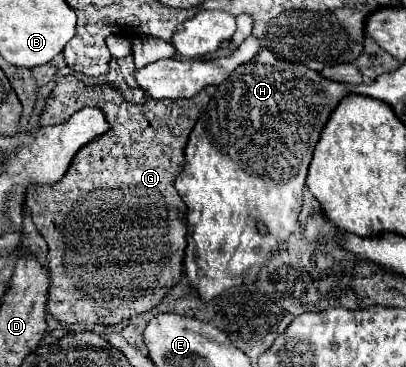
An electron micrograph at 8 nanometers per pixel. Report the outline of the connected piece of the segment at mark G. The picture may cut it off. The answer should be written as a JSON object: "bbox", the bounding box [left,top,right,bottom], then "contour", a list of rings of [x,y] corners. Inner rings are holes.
{"bbox":[26,74,216,326],"contour":[[[74,74],[60,78],[40,124],[64,124],[80,108],[96,106],[106,114],[110,132],[86,144],[84,150],[74,156],[60,182],[54,186],[34,186],[28,190],[26,206],[32,212],[34,226],[48,244],[48,272],[52,284],[46,310],[56,320],[64,324],[100,322],[110,326],[152,310],[180,282],[188,224],[186,204],[178,196],[174,180],[186,162],[184,146],[188,136],[214,92],[216,88],[208,86],[188,100],[146,98],[146,104],[128,104],[122,94],[110,86],[86,88]]]}

